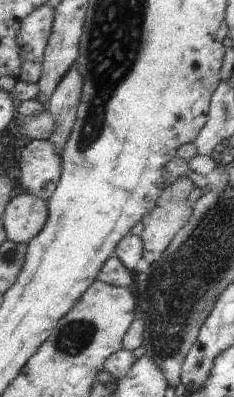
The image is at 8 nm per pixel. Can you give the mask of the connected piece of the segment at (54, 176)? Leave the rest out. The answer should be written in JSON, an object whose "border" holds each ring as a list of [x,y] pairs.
{"border":[[[31,140],[18,162],[18,185],[35,196],[49,201],[59,187],[64,172],[64,153],[49,140]]]}

